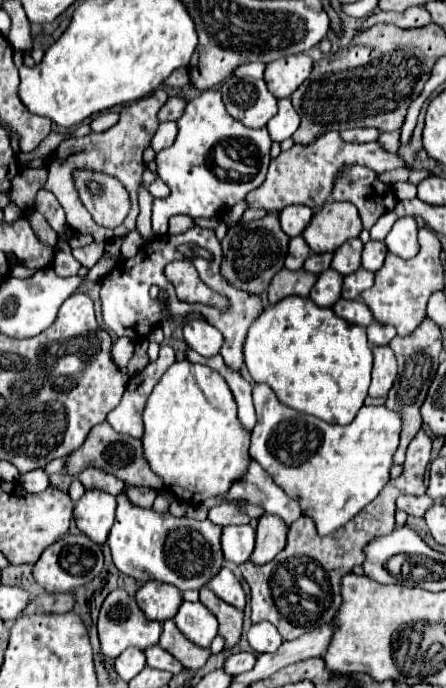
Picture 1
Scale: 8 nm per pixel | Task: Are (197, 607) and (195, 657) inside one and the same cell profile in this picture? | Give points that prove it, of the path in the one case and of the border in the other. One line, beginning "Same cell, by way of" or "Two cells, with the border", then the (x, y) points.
Two cells, with the border (173, 619), (177, 628), (194, 645), (210, 649)

